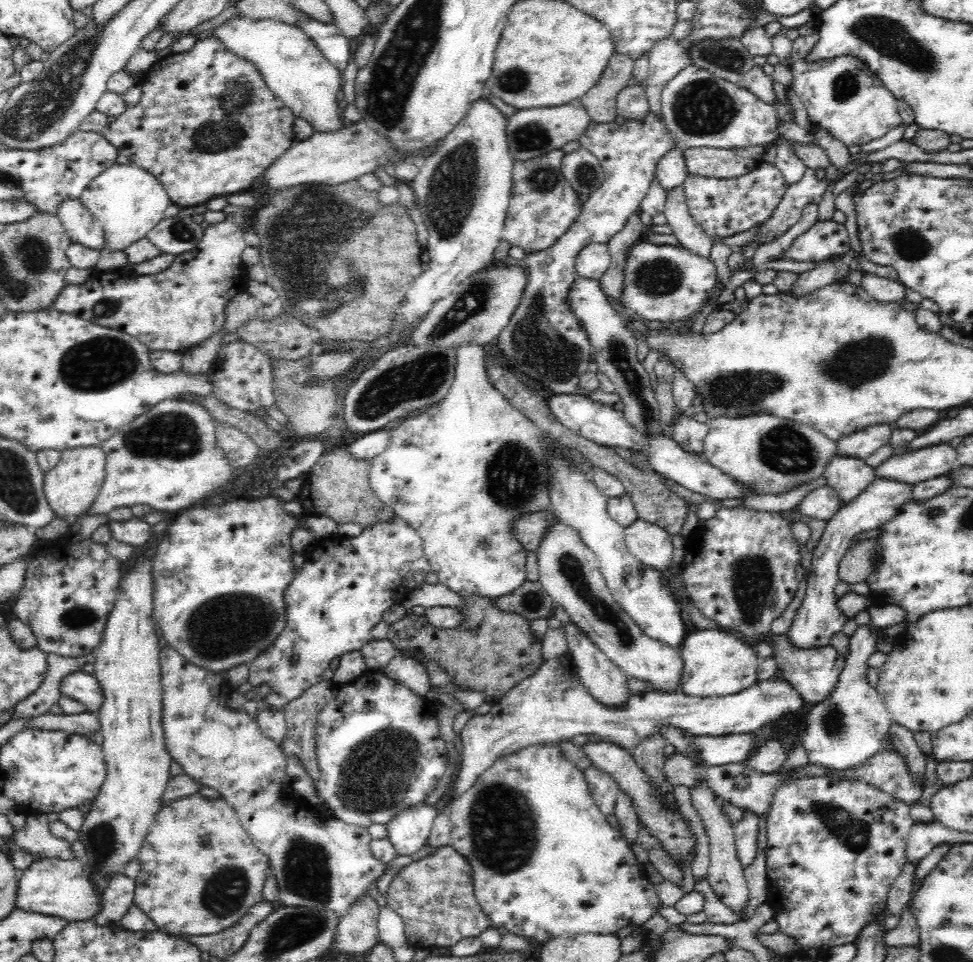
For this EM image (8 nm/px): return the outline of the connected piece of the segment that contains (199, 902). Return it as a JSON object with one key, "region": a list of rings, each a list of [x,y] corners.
{"region":[[[192,794],[185,798],[172,801],[169,805],[164,805],[157,813],[154,823],[150,826],[148,835],[144,836],[138,852],[136,852],[136,858],[140,863],[140,871],[135,880],[135,894],[133,904],[140,907],[154,921],[156,928],[163,933],[169,935],[180,936],[206,936],[222,932],[226,928],[236,924],[255,904],[260,904],[263,899],[263,889],[266,882],[266,878],[270,876],[271,870],[268,864],[268,857],[260,852],[250,837],[246,835],[246,832],[242,829],[235,811],[230,808],[230,805],[222,799],[210,799],[200,796],[200,794]]]}

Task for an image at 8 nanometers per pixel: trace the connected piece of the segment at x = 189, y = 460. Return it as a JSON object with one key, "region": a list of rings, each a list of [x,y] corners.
{"region":[[[174,399],[174,400],[164,400],[164,402],[160,402],[160,404],[156,404],[152,410],[142,414],[142,416],[138,416],[138,418],[134,419],[130,424],[127,424],[120,432],[117,432],[114,436],[107,438],[100,446],[102,450],[106,453],[106,476],[104,479],[104,484],[100,489],[100,492],[96,495],[94,502],[90,504],[90,508],[86,510],[86,512],[82,512],[80,516],[74,516],[73,518],[62,518],[64,520],[68,520],[68,525],[71,527],[78,519],[81,519],[85,516],[94,516],[94,515],[107,515],[109,512],[112,512],[115,508],[129,507],[134,506],[134,504],[148,504],[151,506],[154,511],[165,512],[168,516],[172,517],[172,514],[177,514],[182,511],[183,508],[188,509],[188,506],[194,504],[199,504],[198,502],[200,498],[208,498],[211,492],[214,490],[218,490],[220,486],[224,486],[228,481],[230,481],[237,473],[236,470],[233,470],[228,463],[226,463],[226,459],[222,449],[217,444],[217,440],[215,437],[215,420],[212,419],[212,415],[206,409],[206,407],[202,407],[202,405],[198,405],[198,403],[194,403],[191,401]]]}

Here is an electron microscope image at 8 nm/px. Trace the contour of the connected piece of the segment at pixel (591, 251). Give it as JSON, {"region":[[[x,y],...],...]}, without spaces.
{"region":[[[592,243],[585,246],[576,257],[575,270],[578,278],[600,281],[610,268],[611,256],[607,244]]]}

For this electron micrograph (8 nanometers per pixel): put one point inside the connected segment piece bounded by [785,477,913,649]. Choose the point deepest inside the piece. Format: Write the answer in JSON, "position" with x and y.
{"position":[818,618]}

